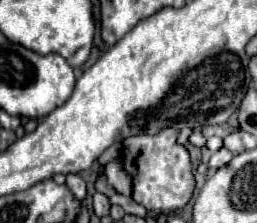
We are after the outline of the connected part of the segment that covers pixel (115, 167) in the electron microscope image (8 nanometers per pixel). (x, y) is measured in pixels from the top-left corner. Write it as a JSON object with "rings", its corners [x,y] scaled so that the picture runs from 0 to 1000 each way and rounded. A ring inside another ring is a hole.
{"rings":[[[440,717],[409,744],[409,789],[424,807],[424,825],[463,861],[502,879],[510,870],[510,798],[479,771],[479,744],[463,717]]]}

